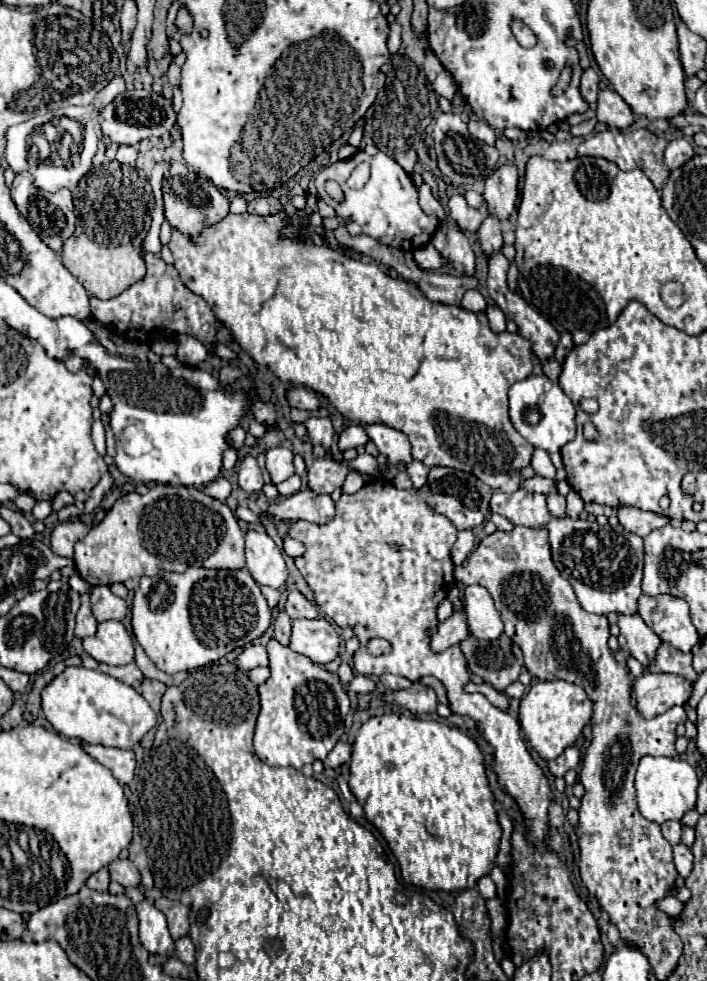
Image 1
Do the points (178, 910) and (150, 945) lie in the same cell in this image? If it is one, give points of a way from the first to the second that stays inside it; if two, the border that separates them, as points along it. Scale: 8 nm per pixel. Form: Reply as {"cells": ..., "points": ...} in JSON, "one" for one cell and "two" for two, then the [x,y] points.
{"cells":"two","points":[[154,904],[165,915],[169,933],[175,942]]}

